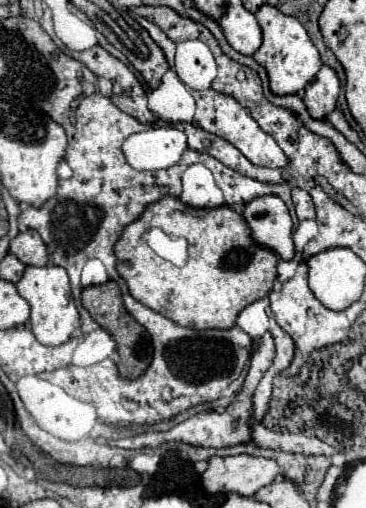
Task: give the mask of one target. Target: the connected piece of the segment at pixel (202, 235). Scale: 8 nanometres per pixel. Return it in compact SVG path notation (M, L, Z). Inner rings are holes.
M168 195L168 197L162 197L162 199L160 199L160 201L156 201L156 203L150 203L150 205L146 207L146 211L142 213L142 217L140 217L138 221L130 223L130 225L124 229L124 233L122 233L120 241L116 243L116 249L114 249L114 251L116 251L116 257L118 257L118 271L120 271L120 275L126 279L128 289L130 289L130 295L132 295L136 301L140 301L142 305L146 305L146 307L150 307L150 309L154 309L154 311L162 313L164 317L168 317L168 319L176 321L178 325L192 327L192 329L230 329L230 327L236 323L238 313L240 313L248 303L252 303L252 301L256 301L256 299L266 297L266 295L270 293L270 289L272 289L272 285L274 285L276 277L278 277L278 271L276 271L276 267L278 267L278 255L276 255L272 249L262 247L262 245L258 245L258 243L252 239L252 229L248 227L246 219L244 219L238 211L234 211L234 209L232 209L232 207L228 207L228 205L214 207L214 209L194 209L194 207L190 207L190 205L184 205L178 197L170 197L170 195ZM150 227L162 227L162 229L166 231L166 235L170 235L169 233L177 233L177 236L170 235L170 237L174 237L174 239L176 239L176 237L186 237L186 239L188 239L188 243L190 243L190 259L188 259L188 263L186 263L186 265L182 265L184 267L178 267L178 265L174 265L174 263L169 263L170 261L160 259L160 257L158 257L158 255L156 255L156 253L154 253L154 251L152 251L152 249L142 241L142 233L144 233L144 231L148 231Z

